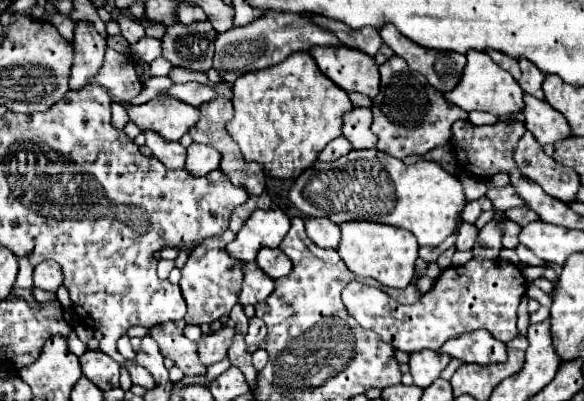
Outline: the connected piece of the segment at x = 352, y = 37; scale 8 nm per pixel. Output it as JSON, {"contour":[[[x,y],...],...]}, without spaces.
{"contour":[[[313,17],[311,19],[317,23],[317,25],[323,25],[325,29],[331,29],[333,33],[337,33],[339,41],[345,45],[345,47],[351,47],[351,49],[357,49],[361,53],[367,53],[367,55],[377,55],[379,47],[383,45],[381,37],[379,37],[379,31],[377,29],[361,29],[361,31],[353,31],[353,29],[347,29],[347,25],[339,23],[339,21],[331,21],[327,17]]]}

